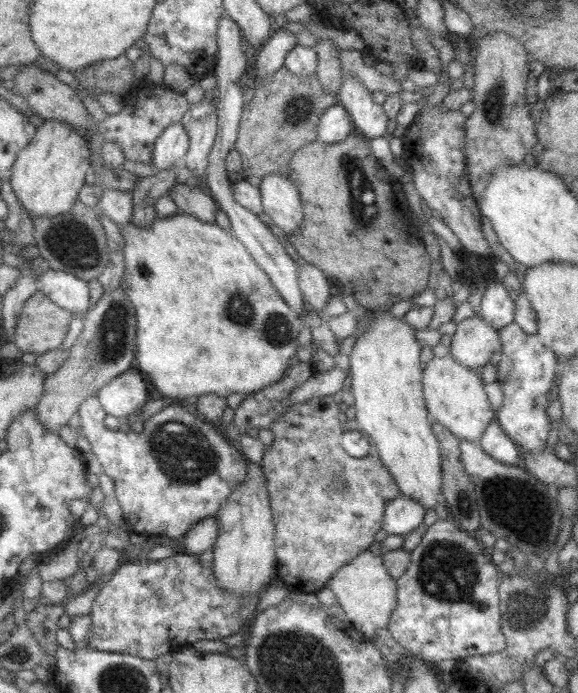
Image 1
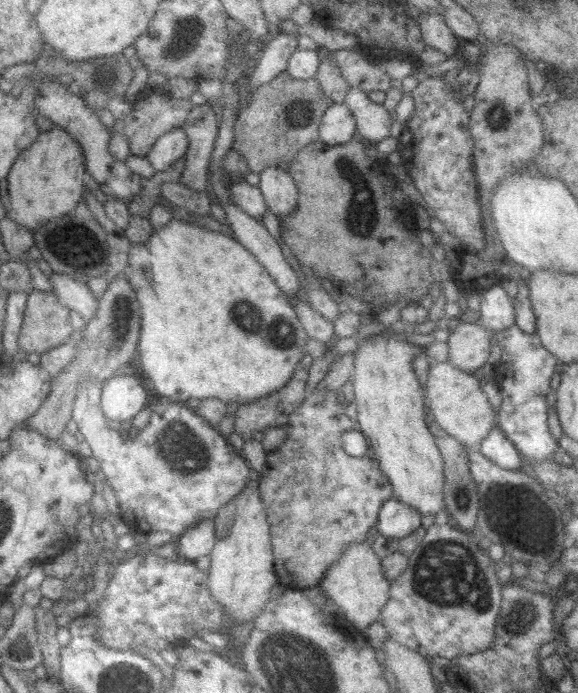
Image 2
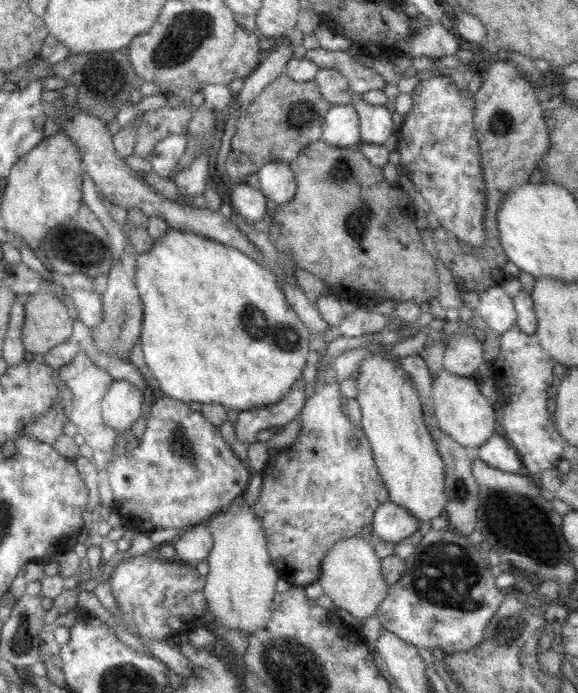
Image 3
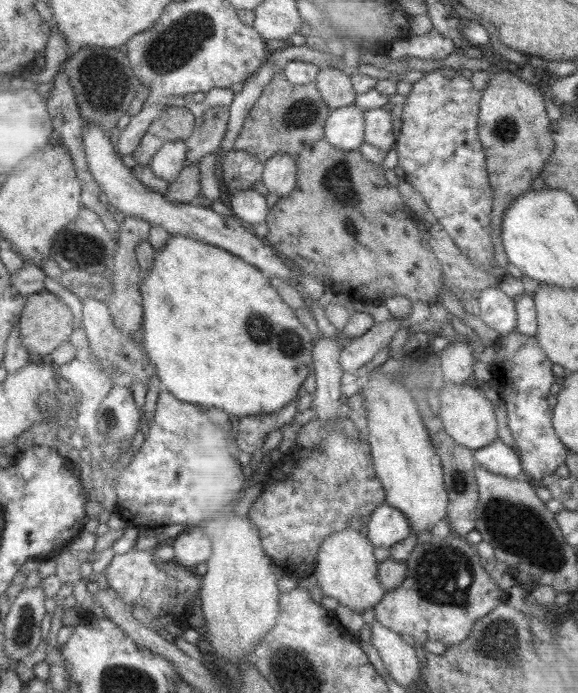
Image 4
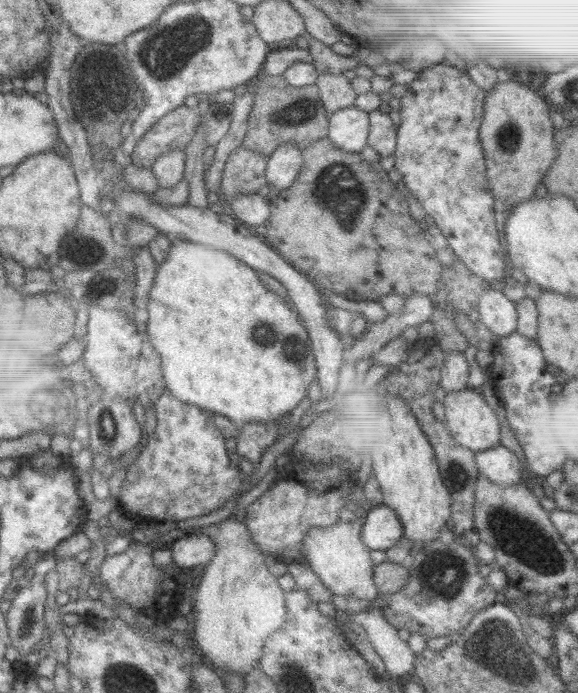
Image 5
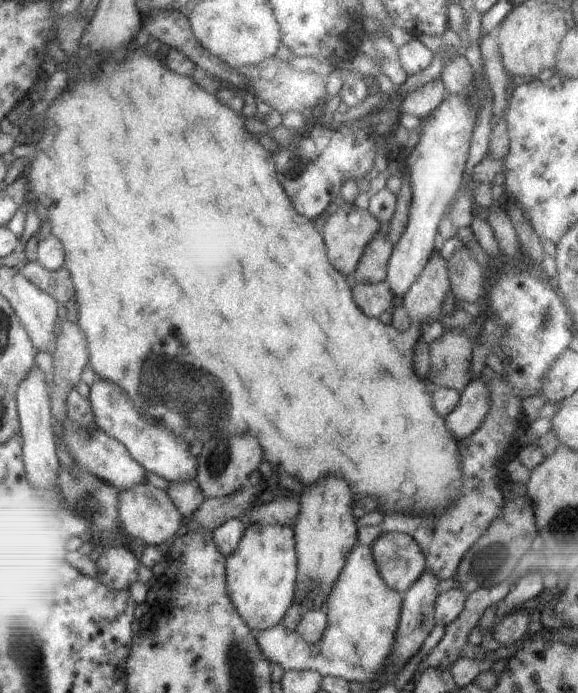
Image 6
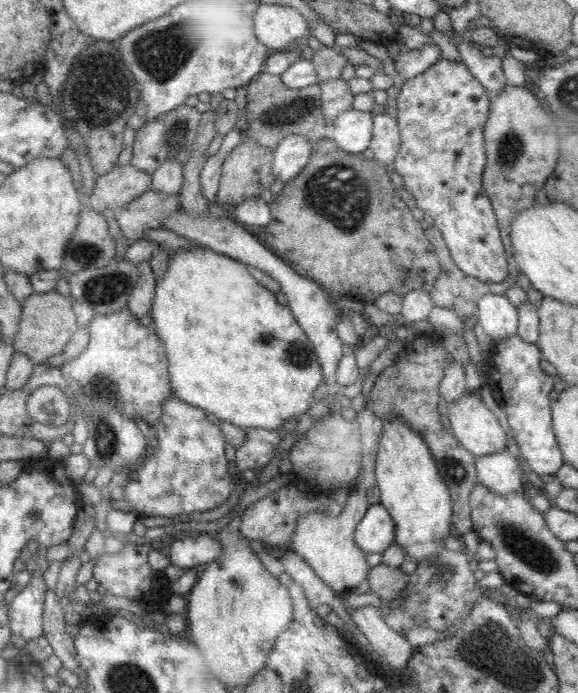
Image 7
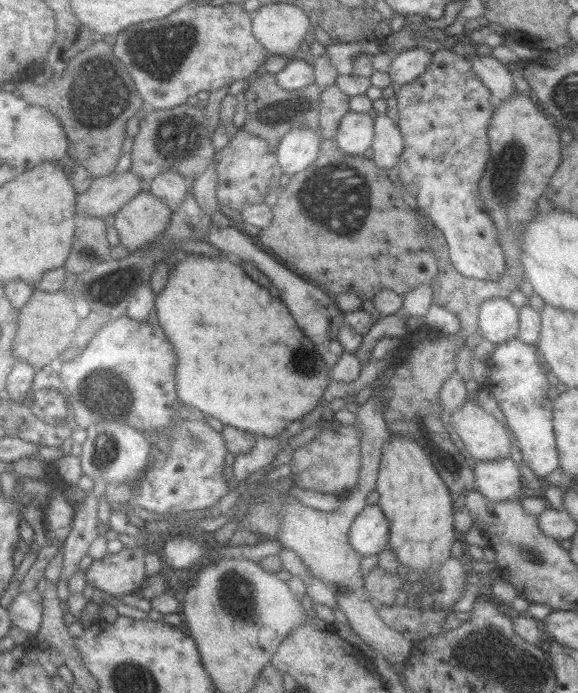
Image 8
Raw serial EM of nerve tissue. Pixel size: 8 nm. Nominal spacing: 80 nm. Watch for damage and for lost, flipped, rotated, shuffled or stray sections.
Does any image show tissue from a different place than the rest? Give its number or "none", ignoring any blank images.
6

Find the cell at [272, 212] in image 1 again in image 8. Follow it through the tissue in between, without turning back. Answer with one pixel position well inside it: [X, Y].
[299, 147]

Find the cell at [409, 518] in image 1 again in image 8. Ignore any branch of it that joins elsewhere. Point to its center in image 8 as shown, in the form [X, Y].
[369, 531]

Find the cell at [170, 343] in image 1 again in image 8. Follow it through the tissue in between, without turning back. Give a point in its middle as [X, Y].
[240, 358]

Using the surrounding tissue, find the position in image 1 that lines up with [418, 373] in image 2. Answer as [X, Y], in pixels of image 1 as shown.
[418, 373]

